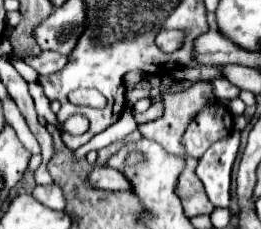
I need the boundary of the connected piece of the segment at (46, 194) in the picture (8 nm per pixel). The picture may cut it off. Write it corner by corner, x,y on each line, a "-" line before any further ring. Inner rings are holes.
51,183
51,185
37,185
33,189
33,197
37,197
39,203
47,205
49,209
55,209
55,211
63,211
65,205
67,205
67,199
63,195
63,189
57,185
57,183

